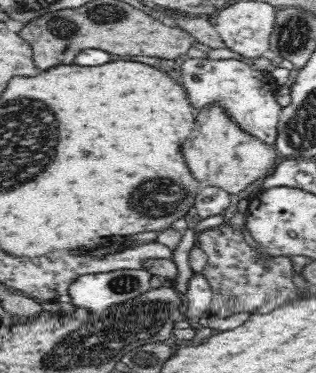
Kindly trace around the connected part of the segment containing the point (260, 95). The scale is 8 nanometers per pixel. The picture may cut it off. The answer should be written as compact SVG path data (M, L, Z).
M186 57L180 61L181 75L179 81L187 91L189 103L195 109L205 109L216 105L220 107L243 131L258 137L261 141L274 147L277 139L277 127L279 125L281 105L277 102L278 83L273 79L271 72L255 70L249 64L237 59L208 59Z

